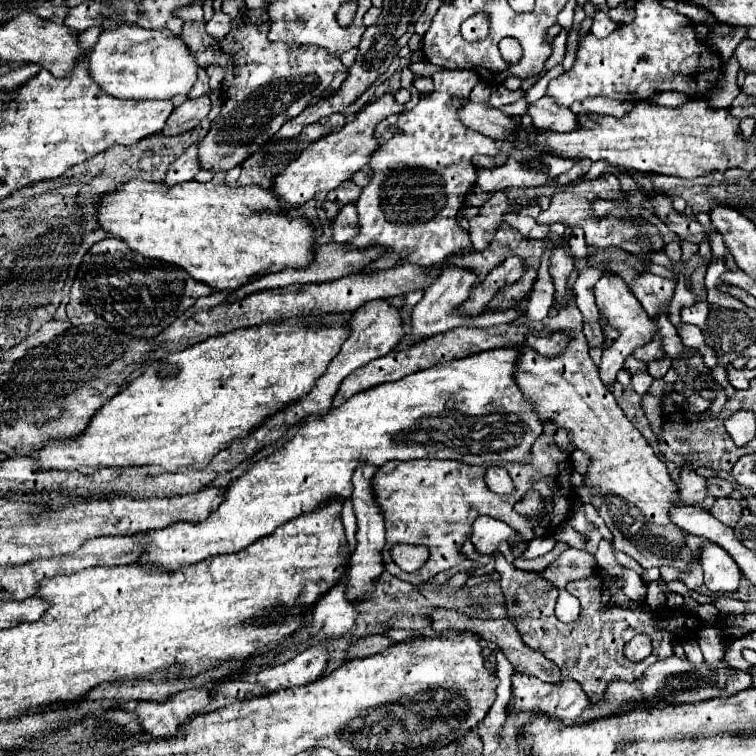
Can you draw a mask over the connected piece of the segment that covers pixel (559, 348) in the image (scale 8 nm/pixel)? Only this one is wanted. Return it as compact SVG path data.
M556 332L556 334L550 334L550 336L528 336L524 346L536 350L540 356L550 358L550 356L560 356L566 350L568 342L570 342L568 334Z

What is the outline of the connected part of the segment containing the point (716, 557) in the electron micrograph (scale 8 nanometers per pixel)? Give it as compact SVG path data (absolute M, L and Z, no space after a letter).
M706 542L702 546L702 568L704 584L710 592L736 592L740 588L742 572L732 556L720 546Z

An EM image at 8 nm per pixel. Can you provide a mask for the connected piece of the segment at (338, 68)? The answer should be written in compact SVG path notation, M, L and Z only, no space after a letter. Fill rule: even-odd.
M236 20L232 22L232 32L224 40L214 40L212 36L206 34L204 22L184 22L184 32L180 34L180 38L188 44L198 64L200 66L218 64L226 70L224 86L222 86L226 94L226 102L220 110L220 116L212 120L208 134L198 142L198 164L202 170L214 170L218 174L218 172L228 172L230 168L242 164L268 138L272 138L282 128L284 122L298 116L308 104L318 102L322 96L326 98L334 94L346 80L346 68L336 56L332 56L320 46L298 46L298 44L284 44L284 42L274 44L267 38L269 27L270 21L246 26L242 20Z

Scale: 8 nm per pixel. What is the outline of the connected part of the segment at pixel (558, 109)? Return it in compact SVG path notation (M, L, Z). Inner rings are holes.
M544 96L538 102L530 104L528 114L534 120L534 126L540 130L550 130L550 132L572 132L576 130L578 118L570 112L570 108L558 106L552 96Z

